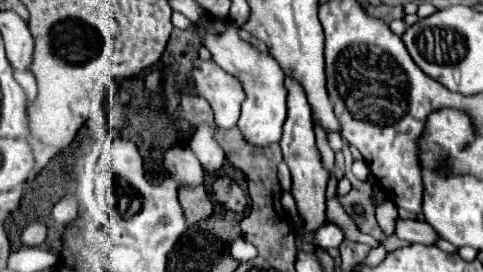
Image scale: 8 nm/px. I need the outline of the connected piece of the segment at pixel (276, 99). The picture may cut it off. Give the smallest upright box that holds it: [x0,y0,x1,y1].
[200,24,288,146]

